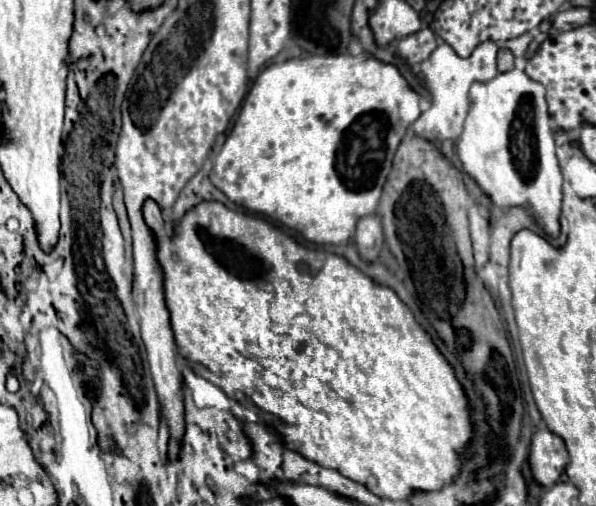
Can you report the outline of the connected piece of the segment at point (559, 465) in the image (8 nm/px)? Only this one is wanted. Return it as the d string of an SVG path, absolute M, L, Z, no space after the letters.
M547 428L537 430L533 434L529 448L529 466L533 480L539 486L543 488L553 486L559 480L561 472L565 470L567 460L569 454L565 450L565 442L557 434L549 432Z

